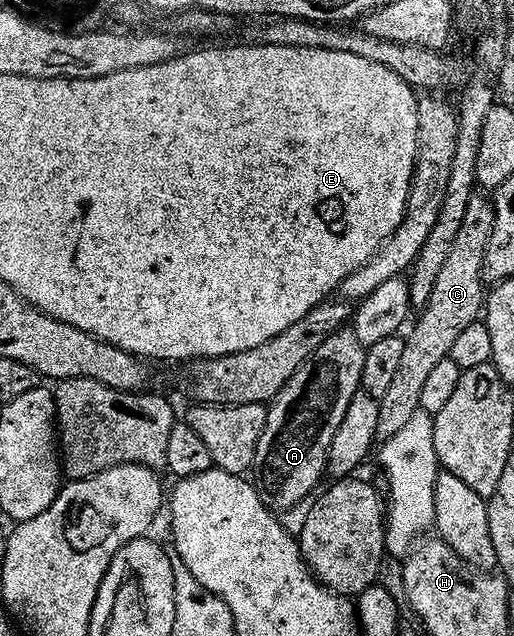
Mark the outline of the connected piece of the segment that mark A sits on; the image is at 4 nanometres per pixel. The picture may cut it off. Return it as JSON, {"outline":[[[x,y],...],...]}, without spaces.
{"outline":[[[352,330],[336,332],[315,350],[313,357],[268,405],[267,426],[263,438],[259,438],[251,476],[259,498],[274,513],[298,506],[322,487],[321,479],[327,476],[331,442],[335,442],[335,434],[339,434],[339,426],[343,426],[351,398],[361,391],[365,349]]]}

